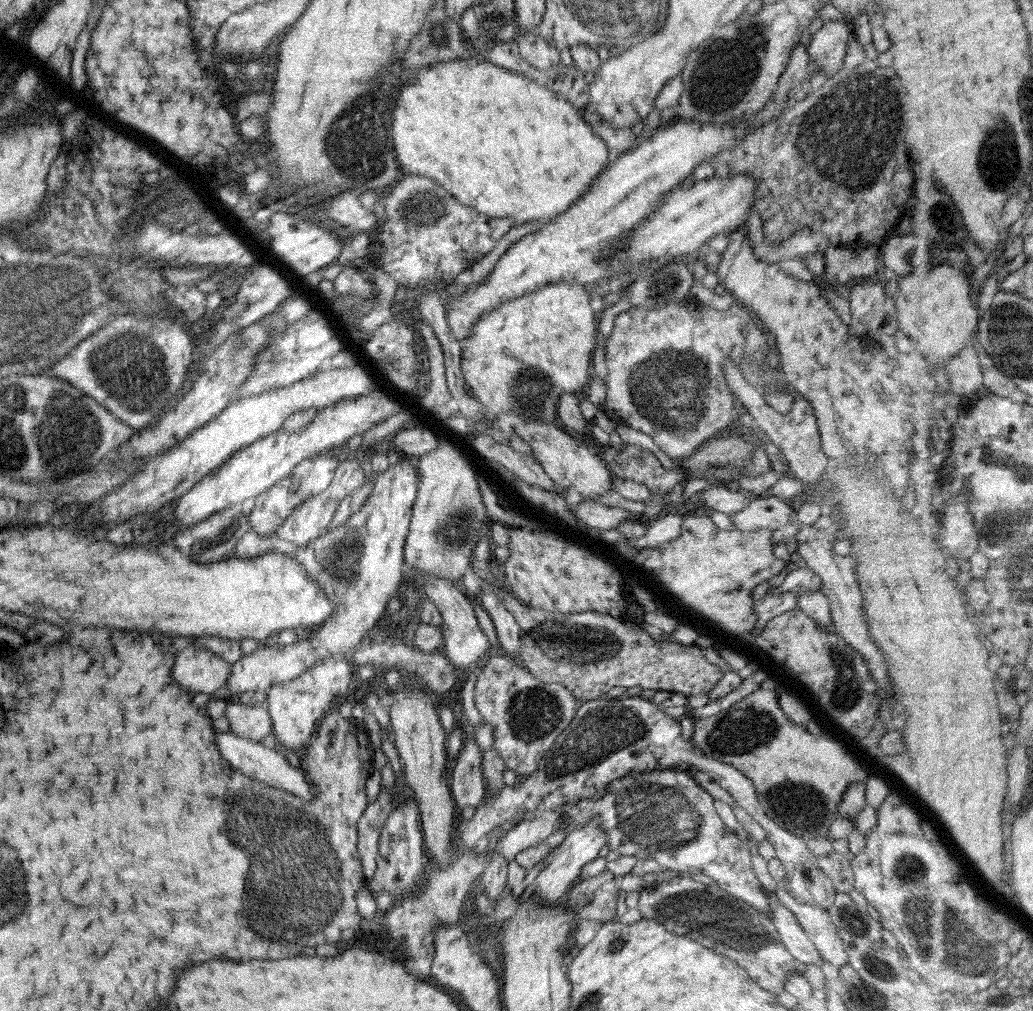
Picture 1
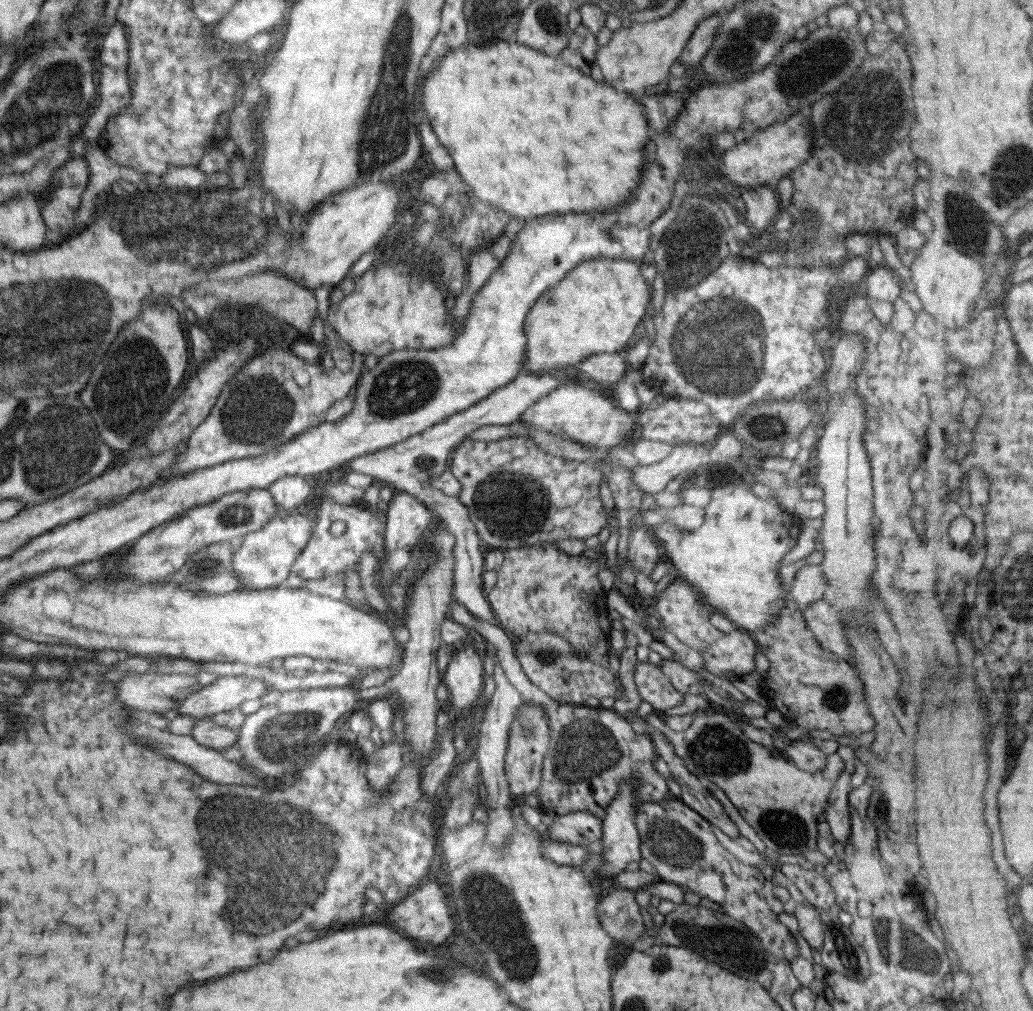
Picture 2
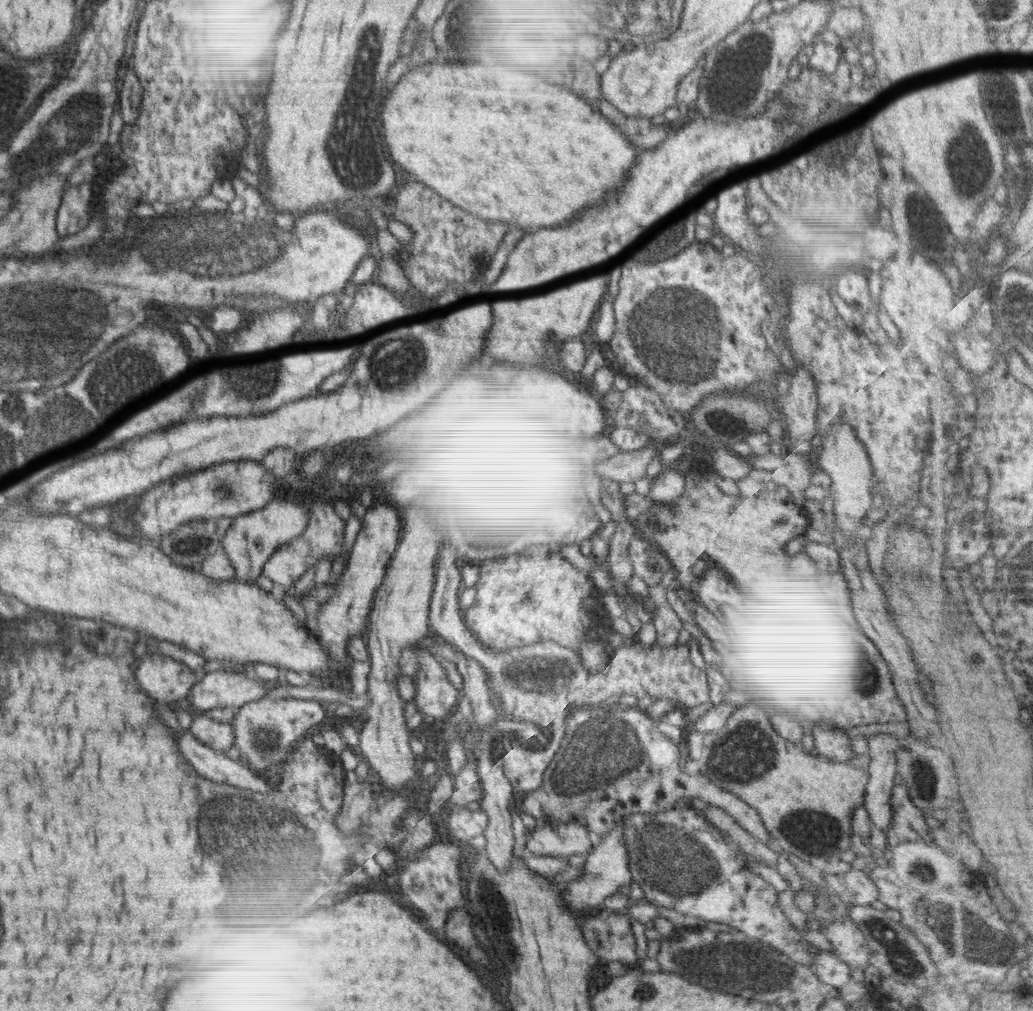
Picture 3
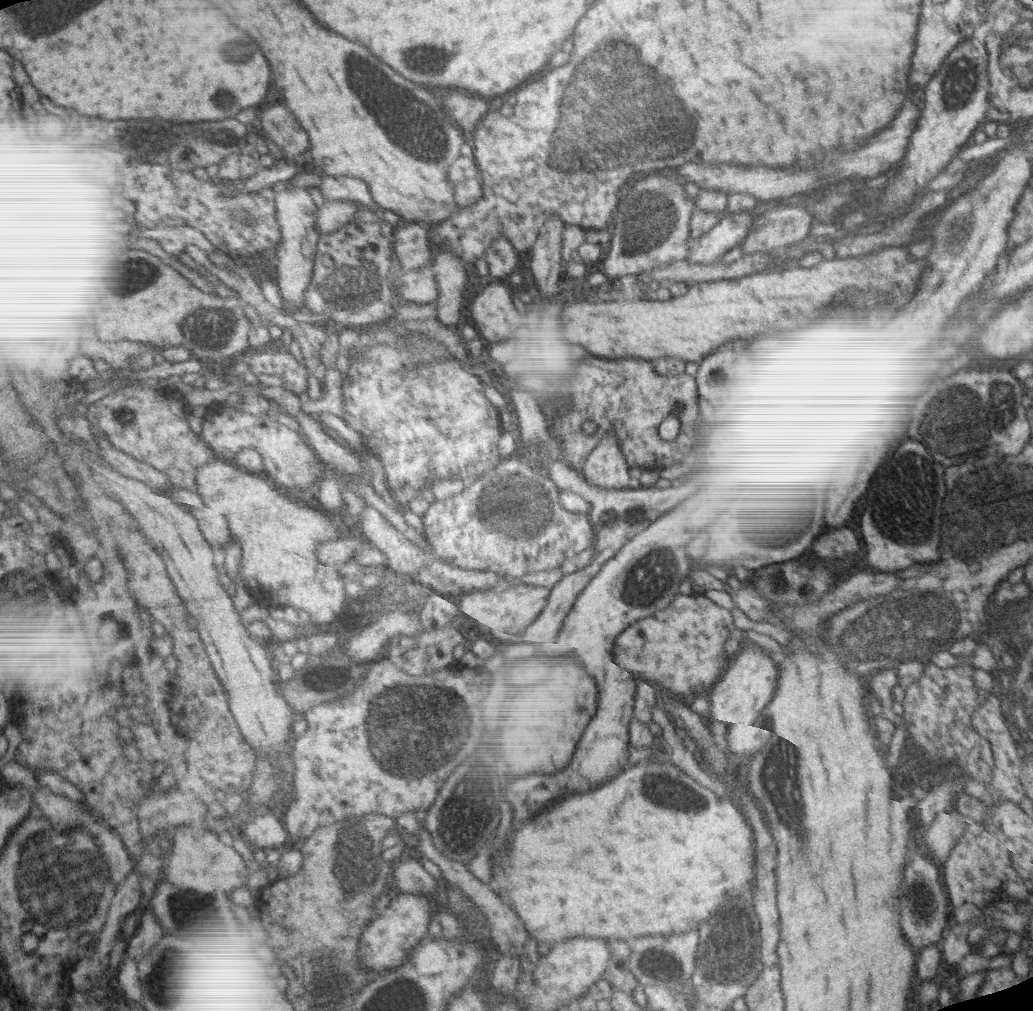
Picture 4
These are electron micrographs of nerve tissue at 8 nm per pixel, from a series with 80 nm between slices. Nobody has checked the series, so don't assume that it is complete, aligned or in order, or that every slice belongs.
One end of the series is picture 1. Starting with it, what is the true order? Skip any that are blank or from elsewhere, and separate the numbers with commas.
1, 3, 2, 4

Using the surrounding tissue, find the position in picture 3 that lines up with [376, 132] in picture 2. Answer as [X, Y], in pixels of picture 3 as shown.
[348, 159]

